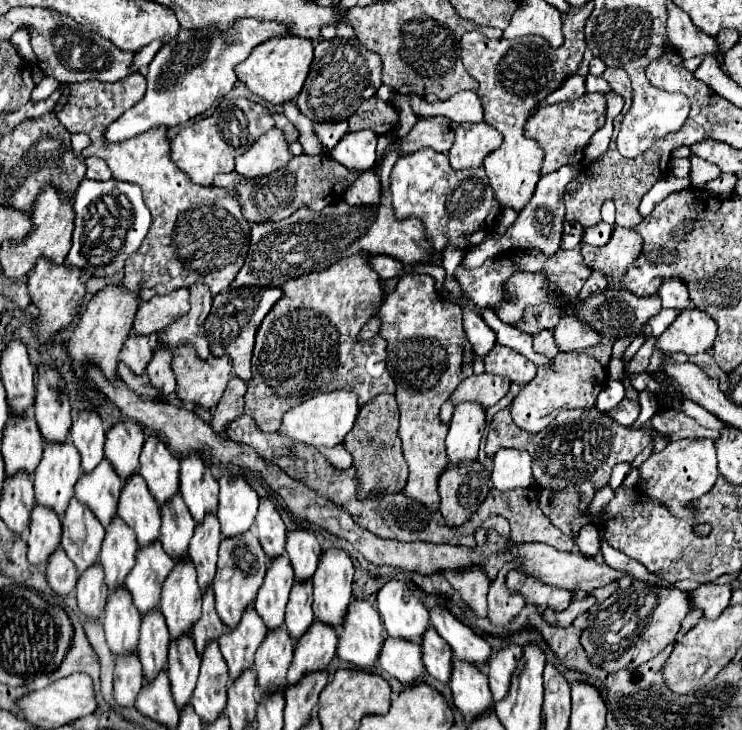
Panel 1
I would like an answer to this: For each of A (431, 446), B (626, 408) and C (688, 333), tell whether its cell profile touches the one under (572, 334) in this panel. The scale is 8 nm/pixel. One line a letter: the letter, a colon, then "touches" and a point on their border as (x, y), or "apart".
A: apart
B: apart
C: apart

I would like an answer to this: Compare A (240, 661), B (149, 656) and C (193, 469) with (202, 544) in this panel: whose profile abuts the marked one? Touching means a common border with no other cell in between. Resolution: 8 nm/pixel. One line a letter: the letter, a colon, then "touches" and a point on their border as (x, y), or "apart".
A: apart
B: apart
C: touches (204, 515)

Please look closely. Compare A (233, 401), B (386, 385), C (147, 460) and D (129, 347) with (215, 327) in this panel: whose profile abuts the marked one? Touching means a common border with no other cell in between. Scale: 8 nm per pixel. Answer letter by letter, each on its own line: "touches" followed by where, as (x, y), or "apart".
A: touches (240, 378)
B: touches (256, 334)
C: apart
D: apart

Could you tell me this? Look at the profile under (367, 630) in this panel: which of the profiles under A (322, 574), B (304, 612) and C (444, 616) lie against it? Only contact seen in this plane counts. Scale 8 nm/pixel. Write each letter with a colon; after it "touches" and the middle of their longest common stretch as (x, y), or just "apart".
A: touches (344, 614)
B: apart
C: apart

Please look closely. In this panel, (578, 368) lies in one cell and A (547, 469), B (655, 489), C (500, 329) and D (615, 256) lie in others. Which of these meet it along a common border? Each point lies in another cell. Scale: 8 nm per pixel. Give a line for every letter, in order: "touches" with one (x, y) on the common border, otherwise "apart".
A: touches (548, 424)
B: apart
C: touches (548, 365)
D: apart

